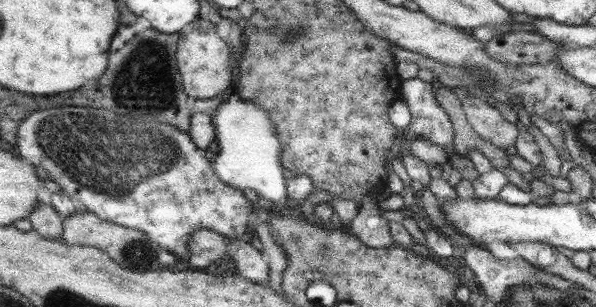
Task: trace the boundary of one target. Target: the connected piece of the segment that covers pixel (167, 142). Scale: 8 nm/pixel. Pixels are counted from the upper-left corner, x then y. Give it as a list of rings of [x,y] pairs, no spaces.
[[[64,106],[64,108],[48,108],[48,110],[40,110],[40,112],[34,112],[32,116],[28,116],[26,121],[22,121],[18,124],[18,152],[28,160],[28,163],[40,166],[46,170],[46,174],[50,177],[50,181],[55,182],[60,189],[70,196],[70,198],[78,205],[83,204],[87,207],[88,212],[94,213],[102,220],[124,225],[126,228],[133,228],[144,234],[148,234],[156,244],[160,245],[161,249],[166,249],[168,252],[176,254],[180,259],[188,259],[190,251],[188,251],[188,242],[192,238],[192,234],[196,230],[202,230],[202,228],[208,228],[222,234],[224,238],[232,240],[234,234],[240,236],[245,234],[246,226],[250,222],[250,214],[252,214],[252,206],[248,202],[248,198],[242,194],[241,190],[236,190],[231,185],[225,184],[224,181],[219,180],[219,176],[216,175],[215,169],[212,168],[212,161],[209,161],[204,157],[205,150],[201,149],[194,140],[190,133],[185,133],[179,128],[170,124],[163,124],[158,121],[140,120],[140,118],[126,118],[126,116],[118,116],[110,110],[102,110],[102,108],[84,108],[84,106]]]

